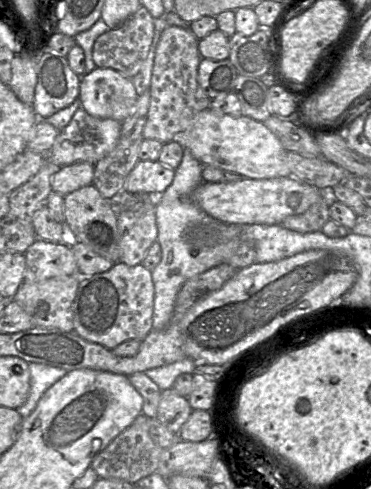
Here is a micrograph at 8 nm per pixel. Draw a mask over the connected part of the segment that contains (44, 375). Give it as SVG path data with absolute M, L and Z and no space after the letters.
M29 363L29 370L29 396L27 401L21 407L16 409L22 418L28 417L36 408L43 394L67 373L65 369L38 363Z

